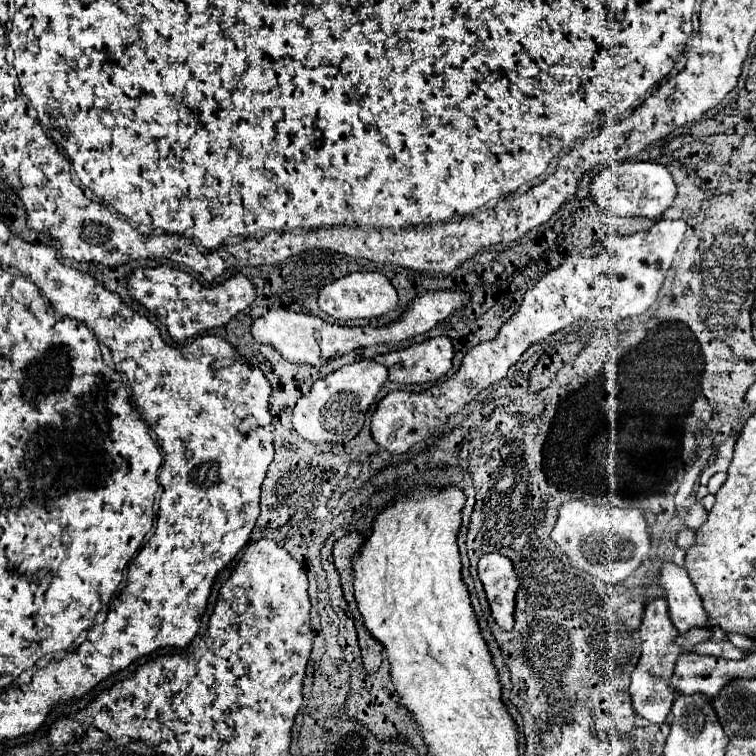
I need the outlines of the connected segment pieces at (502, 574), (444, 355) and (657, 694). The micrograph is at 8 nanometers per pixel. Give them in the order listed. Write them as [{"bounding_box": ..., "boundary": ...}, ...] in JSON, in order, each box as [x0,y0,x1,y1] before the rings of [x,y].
[{"bounding_box":[479,553,519,631],"boundary":[[[499,553],[483,555],[479,559],[479,579],[485,587],[487,601],[491,605],[497,625],[511,631],[515,623],[515,593],[519,589],[519,579],[513,561]]]},{"bounding_box":[375,337,455,385],"boundary":[[[433,337],[401,351],[377,355],[375,361],[387,367],[391,381],[411,385],[429,383],[445,375],[453,365],[453,355],[455,351],[449,337]]]},{"bounding_box":[629,599,685,723],"boundary":[[[655,599],[645,607],[643,613],[643,623],[641,623],[641,657],[639,663],[631,675],[631,685],[629,685],[629,695],[633,709],[639,717],[651,721],[651,723],[665,723],[675,695],[667,691],[667,679],[671,679],[671,671],[675,669],[675,659],[679,653],[685,653],[681,647],[675,647],[675,627],[671,625],[671,619],[667,615],[667,603],[663,599]]]}]

